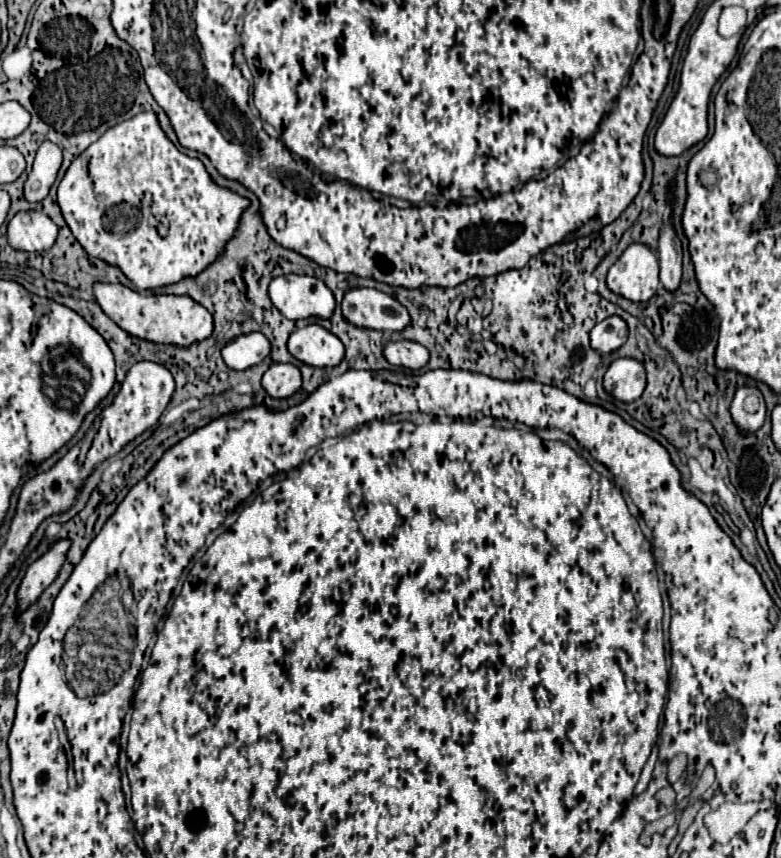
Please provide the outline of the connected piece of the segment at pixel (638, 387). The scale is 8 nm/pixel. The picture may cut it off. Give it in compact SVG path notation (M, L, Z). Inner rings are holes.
M619 358L607 368L603 386L605 392L615 400L621 400L625 404L635 402L645 390L645 368L637 360Z

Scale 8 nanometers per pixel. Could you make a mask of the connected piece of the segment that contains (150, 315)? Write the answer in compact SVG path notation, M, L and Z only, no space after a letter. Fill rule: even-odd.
M95 284L95 298L101 306L101 310L127 334L141 338L141 340L149 340L155 344L173 344L173 346L191 346L195 342L201 342L205 338L209 338L209 334L213 334L213 318L211 314L197 302L193 302L193 298L189 296L147 296L143 298L141 294L121 286L121 284Z

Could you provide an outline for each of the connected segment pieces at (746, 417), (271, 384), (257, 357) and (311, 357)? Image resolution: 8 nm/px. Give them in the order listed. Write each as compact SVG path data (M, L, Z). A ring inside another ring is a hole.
M743 386L731 402L731 418L741 434L757 432L765 422L765 400L757 388Z
M273 364L263 374L263 388L273 398L289 398L301 388L301 372L293 364Z
M261 332L243 334L223 348L223 360L231 370L247 370L269 356L271 344Z
M305 326L289 336L289 352L297 360L315 368L333 368L341 364L345 346L323 326Z

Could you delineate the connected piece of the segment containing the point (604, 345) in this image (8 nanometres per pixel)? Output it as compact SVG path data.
M609 316L591 330L591 348L599 354L611 354L627 340L627 324L619 316Z

